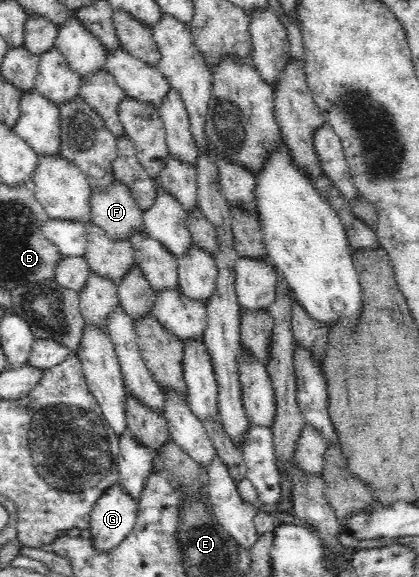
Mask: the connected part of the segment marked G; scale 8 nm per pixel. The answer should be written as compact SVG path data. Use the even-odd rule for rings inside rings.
M117 482L94 504L90 514L91 542L100 553L110 553L133 530L138 502Z

